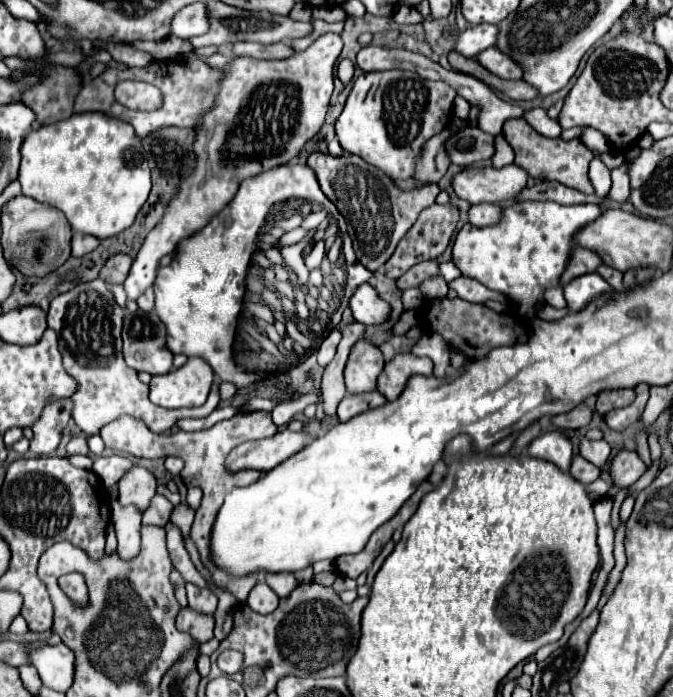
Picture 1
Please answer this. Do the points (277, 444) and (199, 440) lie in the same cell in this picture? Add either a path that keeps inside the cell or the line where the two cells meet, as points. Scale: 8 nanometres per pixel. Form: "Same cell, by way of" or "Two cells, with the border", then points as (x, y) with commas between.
Two cells, with the border (228, 469), (226, 461), (232, 449), (248, 441), (270, 438), (280, 429)

